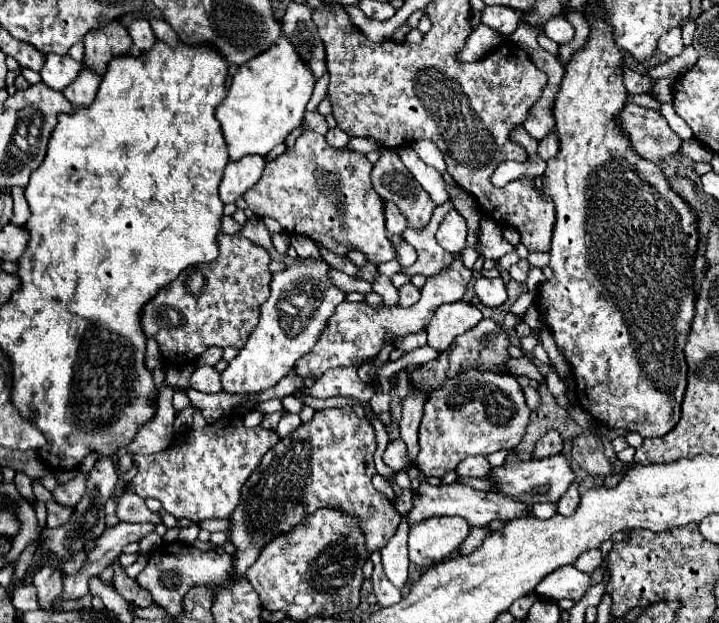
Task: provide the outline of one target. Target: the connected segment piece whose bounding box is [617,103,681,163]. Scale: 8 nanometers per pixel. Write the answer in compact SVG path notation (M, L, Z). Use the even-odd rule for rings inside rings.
M627 103L617 121L627 131L633 149L647 161L661 163L665 157L675 155L681 147L681 139L671 131L659 111Z

